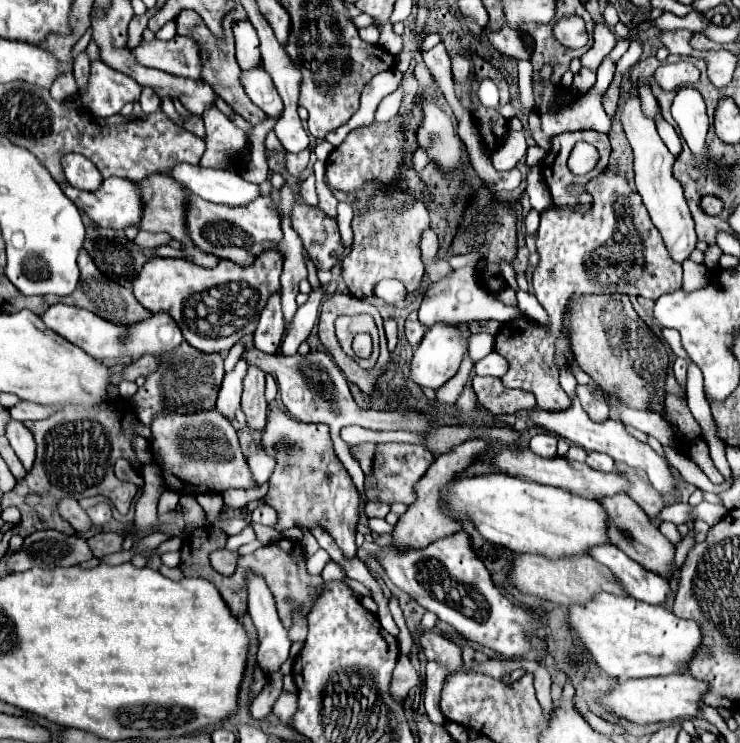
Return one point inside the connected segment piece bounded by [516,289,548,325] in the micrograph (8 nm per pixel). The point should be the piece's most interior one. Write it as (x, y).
(527, 303)

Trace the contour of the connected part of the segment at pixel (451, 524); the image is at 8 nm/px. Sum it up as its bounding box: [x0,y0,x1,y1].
[390,439,486,551]

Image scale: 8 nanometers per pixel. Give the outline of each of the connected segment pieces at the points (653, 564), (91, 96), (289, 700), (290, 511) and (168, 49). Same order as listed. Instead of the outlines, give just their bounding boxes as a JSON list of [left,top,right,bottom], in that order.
[[600,495,674,577],[80,59,142,117],[272,689,296,723],[262,407,358,555],[132,37,200,79]]

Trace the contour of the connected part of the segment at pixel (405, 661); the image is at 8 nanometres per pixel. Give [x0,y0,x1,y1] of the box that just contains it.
[390,655,424,701]

